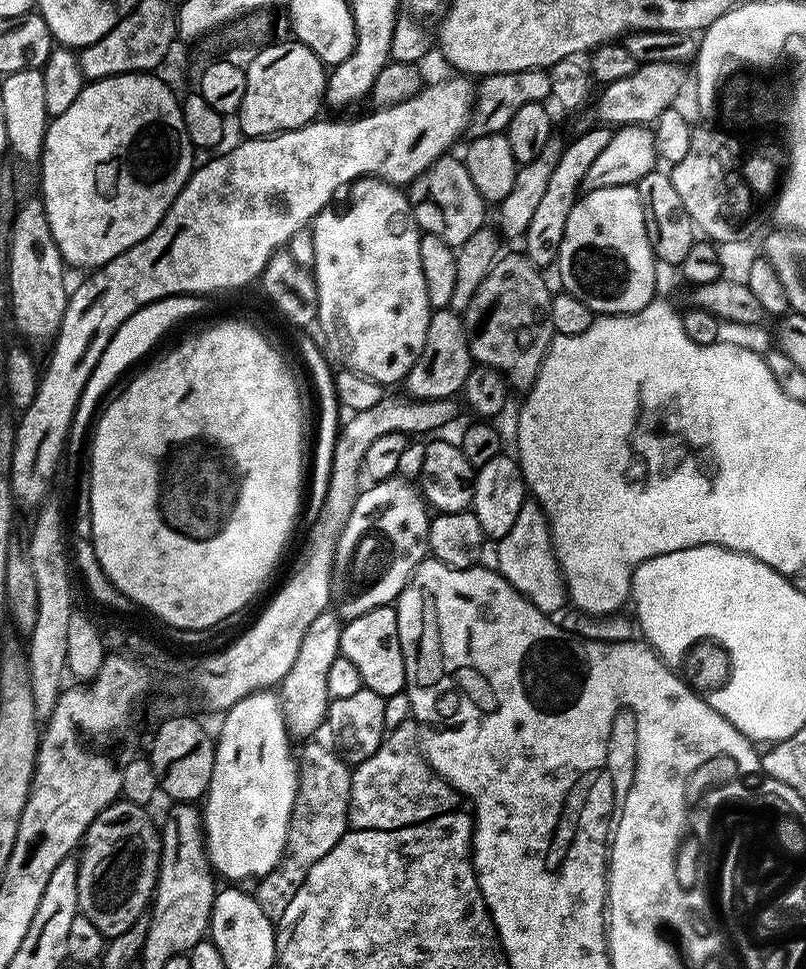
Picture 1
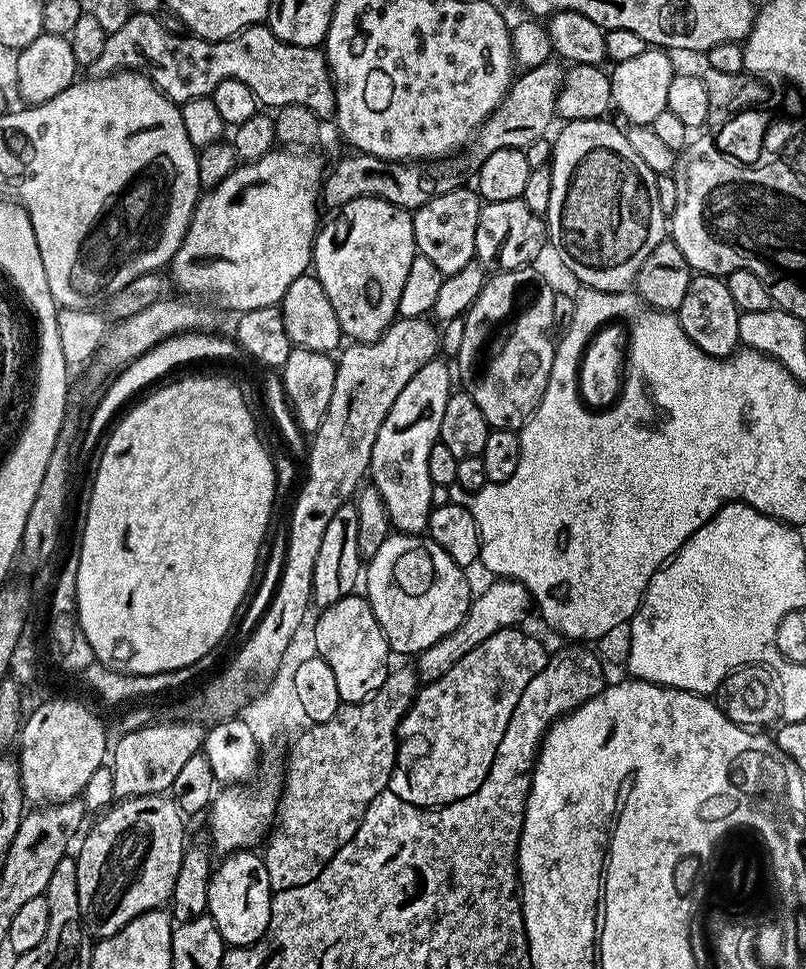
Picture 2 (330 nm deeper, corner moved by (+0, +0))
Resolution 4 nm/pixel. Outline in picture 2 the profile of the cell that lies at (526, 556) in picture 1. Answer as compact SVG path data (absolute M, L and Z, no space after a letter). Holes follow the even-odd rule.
M503 578L493 579L492 584L484 593L477 595L473 599L472 605L468 607L468 613L463 622L456 627L446 638L434 642L425 652L419 653L420 668L418 667L418 676L424 684L434 682L454 666L463 657L474 650L480 643L490 638L490 634L496 634L498 630L504 628L517 627L522 624L529 610L532 610L534 601L529 591L526 590L517 580L506 580Z

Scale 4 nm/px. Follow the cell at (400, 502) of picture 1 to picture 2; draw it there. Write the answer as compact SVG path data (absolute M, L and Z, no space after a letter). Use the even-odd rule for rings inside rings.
M443 358L426 362L426 366L402 386L402 394L394 398L394 406L390 406L390 414L386 414L374 438L370 484L382 494L391 527L400 534L423 533L434 507L430 450L440 439L446 402L454 391L454 372L450 364L449 368Z

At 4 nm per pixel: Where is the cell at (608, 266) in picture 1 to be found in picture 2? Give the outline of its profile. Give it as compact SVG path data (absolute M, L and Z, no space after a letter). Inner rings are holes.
M608 118L569 120L563 125L564 129L557 136L554 136L552 159L550 161L552 181L550 182L550 206L546 213L546 236L550 244L552 240L557 254L560 255L561 262L581 280L581 285L584 288L597 288L603 292L622 292L635 281L642 262L646 262L646 258L650 258L650 250L654 250L654 246L658 246L665 240L666 217L662 206L658 202L657 173L652 172L650 166L646 166L646 162L642 162L642 158L638 158L637 152L630 147L627 135L623 131L619 132L610 121L611 119Z

